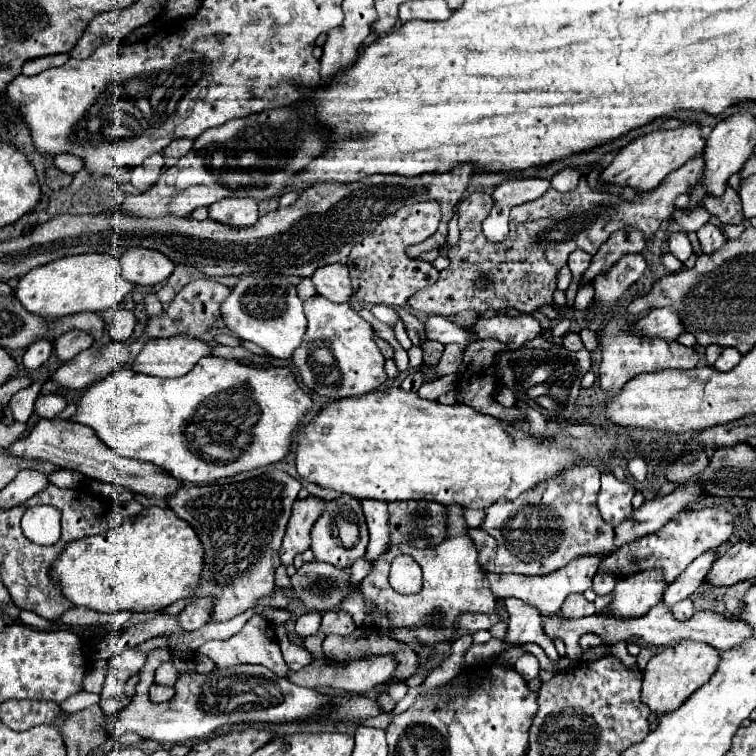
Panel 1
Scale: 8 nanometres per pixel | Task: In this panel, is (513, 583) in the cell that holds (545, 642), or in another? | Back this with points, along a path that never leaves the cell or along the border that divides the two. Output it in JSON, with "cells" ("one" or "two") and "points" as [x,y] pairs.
{"cells":"two","points":[[503,601],[511,597],[519,598],[526,602],[526,604],[535,606],[543,618]]}

